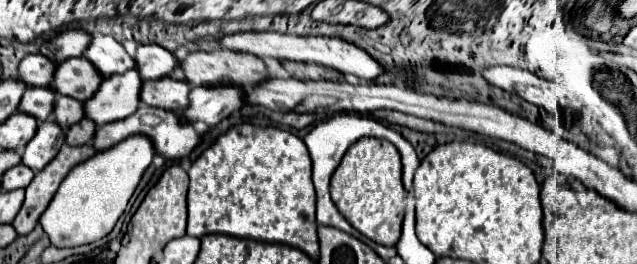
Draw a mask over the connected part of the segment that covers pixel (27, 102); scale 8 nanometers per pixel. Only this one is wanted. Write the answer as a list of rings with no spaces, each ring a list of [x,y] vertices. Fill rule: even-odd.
[[[32,87],[32,89],[24,91],[18,111],[36,117],[36,121],[40,123],[52,115],[54,99],[56,99],[56,93],[50,87]]]

